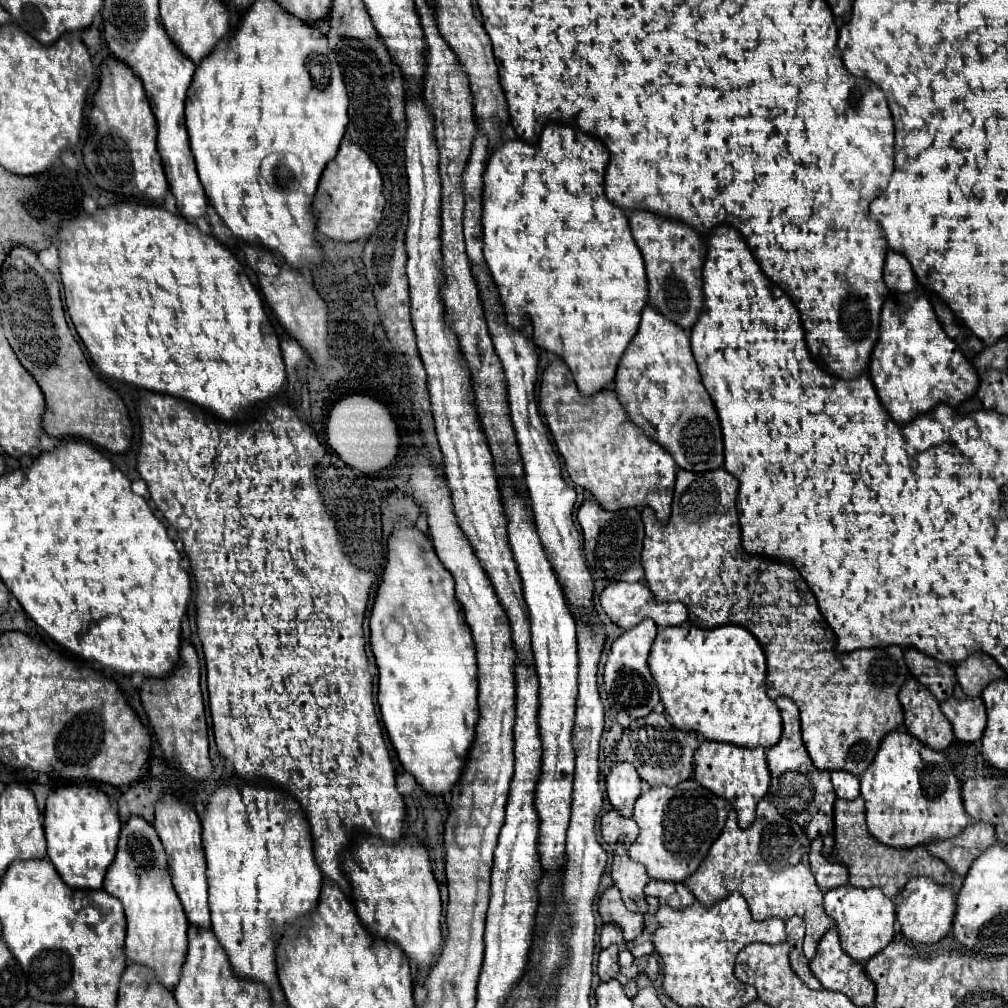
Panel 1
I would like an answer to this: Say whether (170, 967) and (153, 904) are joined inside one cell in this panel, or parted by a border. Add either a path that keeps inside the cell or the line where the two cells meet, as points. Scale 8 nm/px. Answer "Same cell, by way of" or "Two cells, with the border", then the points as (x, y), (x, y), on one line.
Same cell, by way of (166, 944), (149, 918)

